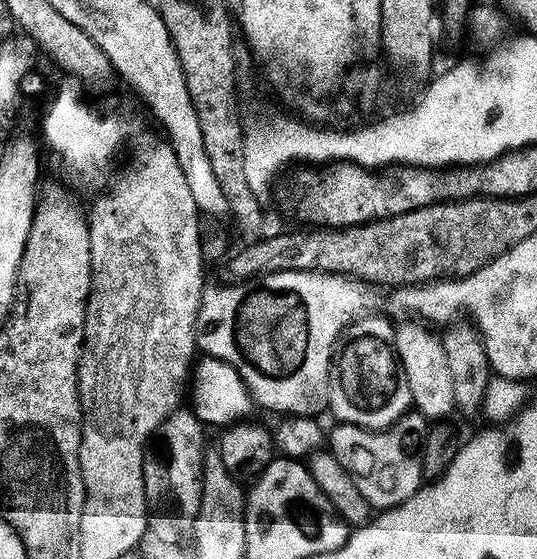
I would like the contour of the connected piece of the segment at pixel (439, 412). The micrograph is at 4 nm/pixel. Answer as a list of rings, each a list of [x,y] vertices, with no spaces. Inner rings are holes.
[[[401,322],[395,328],[395,347],[401,369],[411,390],[412,407],[430,422],[441,422],[457,408],[451,371],[444,354],[442,337],[432,327],[421,322]],[[401,324],[401,325],[400,325]],[[425,327],[425,328],[424,328]]]

